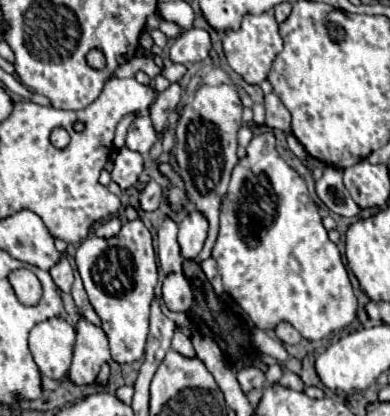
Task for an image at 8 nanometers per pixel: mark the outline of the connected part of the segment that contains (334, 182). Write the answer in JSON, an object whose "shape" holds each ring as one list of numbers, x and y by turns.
{"shape":[[329,166,323,172,321,180,315,182,315,194,333,214,353,218,353,216,359,216,361,212,361,208,353,202,351,194,347,192,343,184,343,172,339,168]]}

